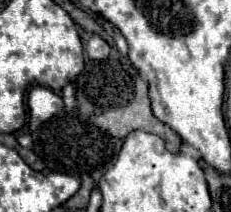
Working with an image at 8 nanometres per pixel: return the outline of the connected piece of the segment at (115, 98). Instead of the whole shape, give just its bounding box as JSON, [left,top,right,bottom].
[33,59,181,177]

